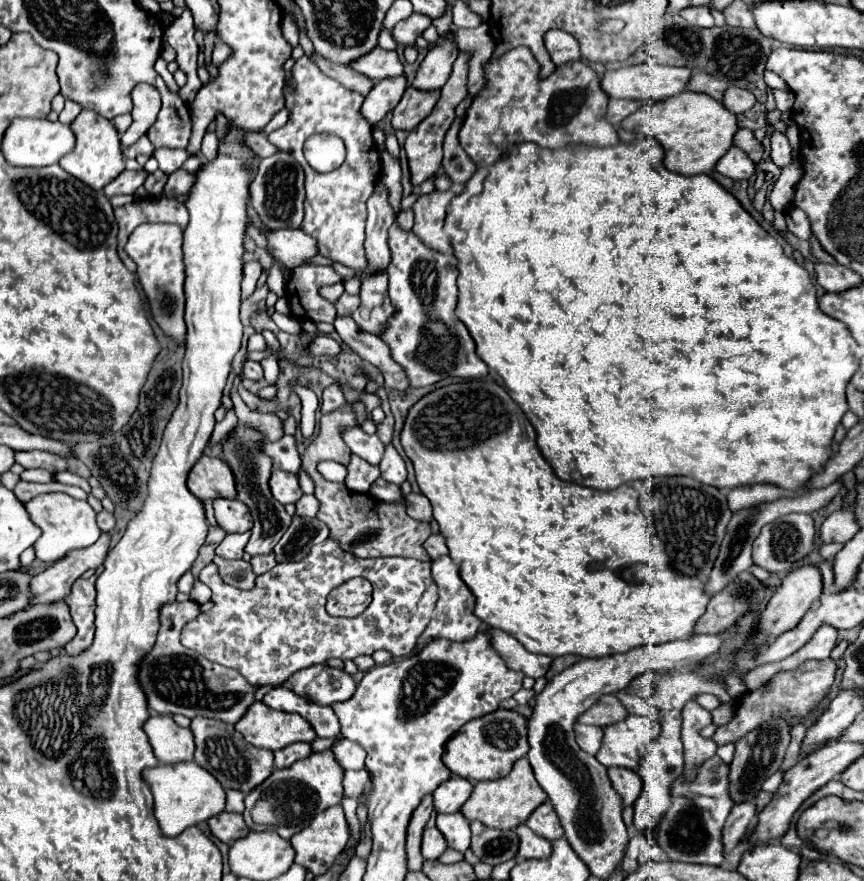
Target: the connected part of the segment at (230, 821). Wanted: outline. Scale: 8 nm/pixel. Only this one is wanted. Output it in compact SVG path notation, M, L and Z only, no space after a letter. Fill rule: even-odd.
M222 812L214 818L208 820L208 826L212 830L212 834L226 842L226 844L232 844L234 840L242 838L244 834L248 834L250 830L246 828L246 822L242 818L242 814L232 814L232 812Z

